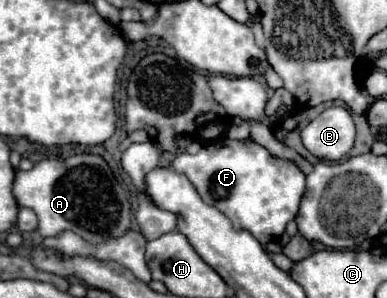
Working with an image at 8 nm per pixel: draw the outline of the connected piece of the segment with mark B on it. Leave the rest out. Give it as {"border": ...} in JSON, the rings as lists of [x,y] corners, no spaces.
{"border":[[[331,106],[301,130],[303,146],[317,158],[341,160],[355,144],[355,122],[347,108]]]}

